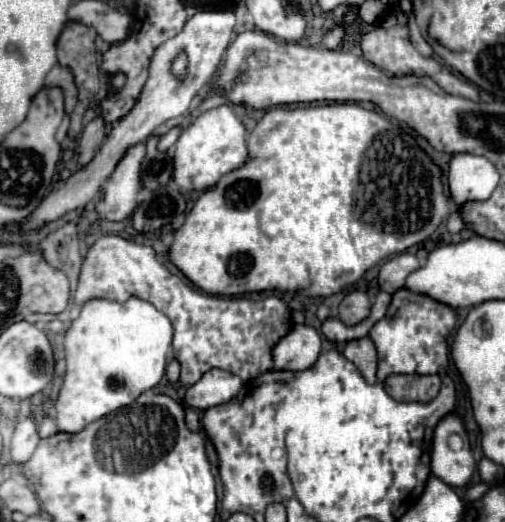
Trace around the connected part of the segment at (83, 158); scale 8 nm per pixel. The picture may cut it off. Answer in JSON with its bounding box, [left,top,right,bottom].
[78,115,106,167]

